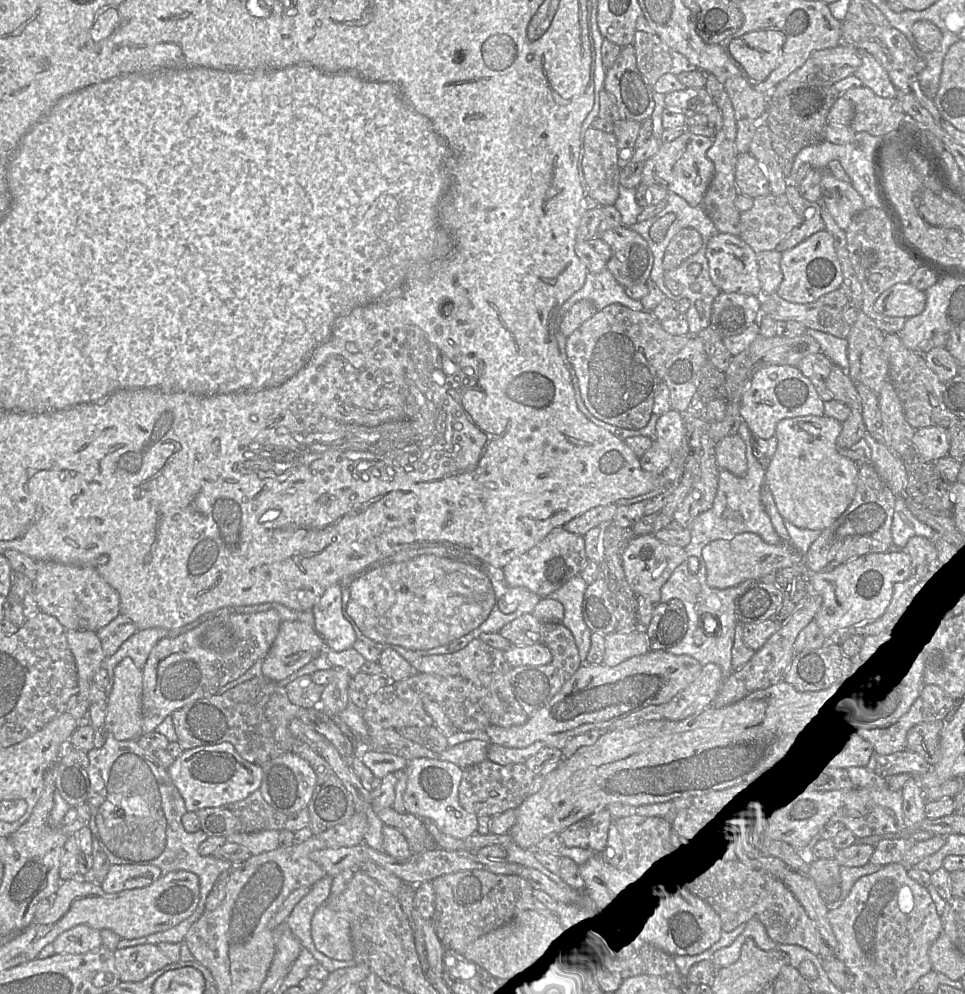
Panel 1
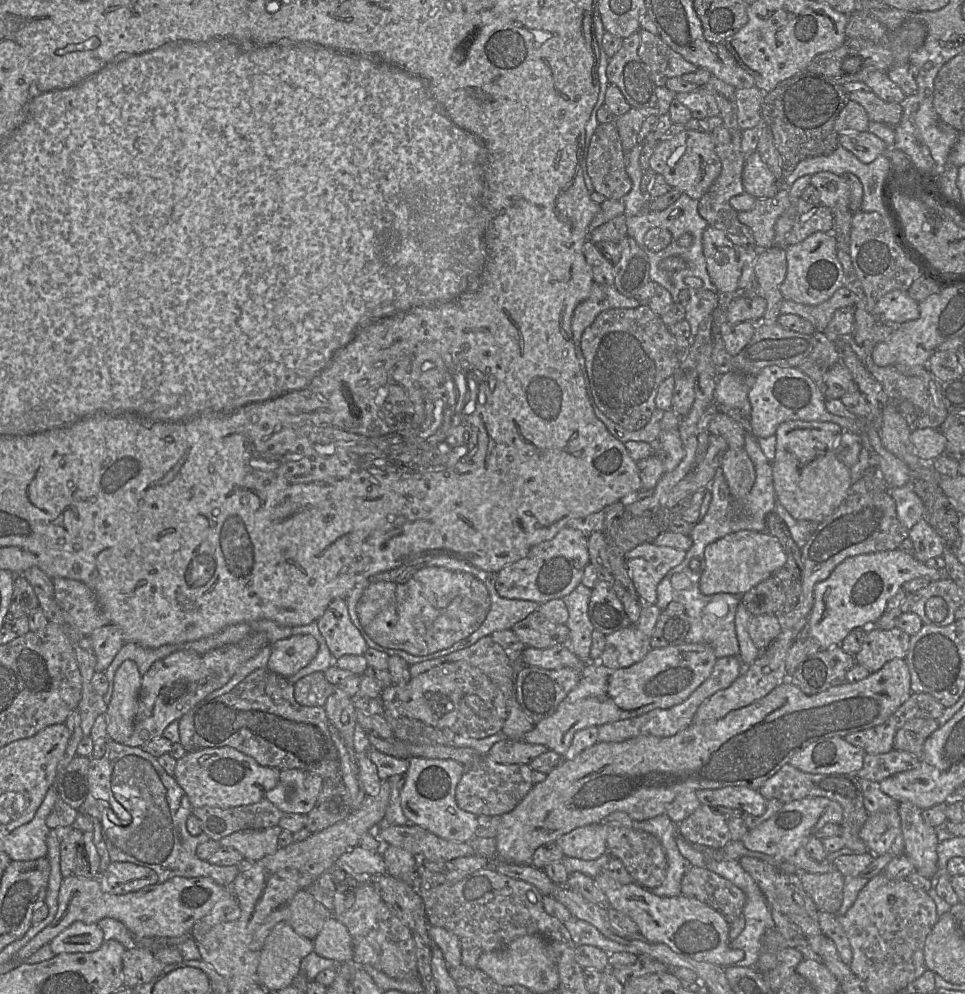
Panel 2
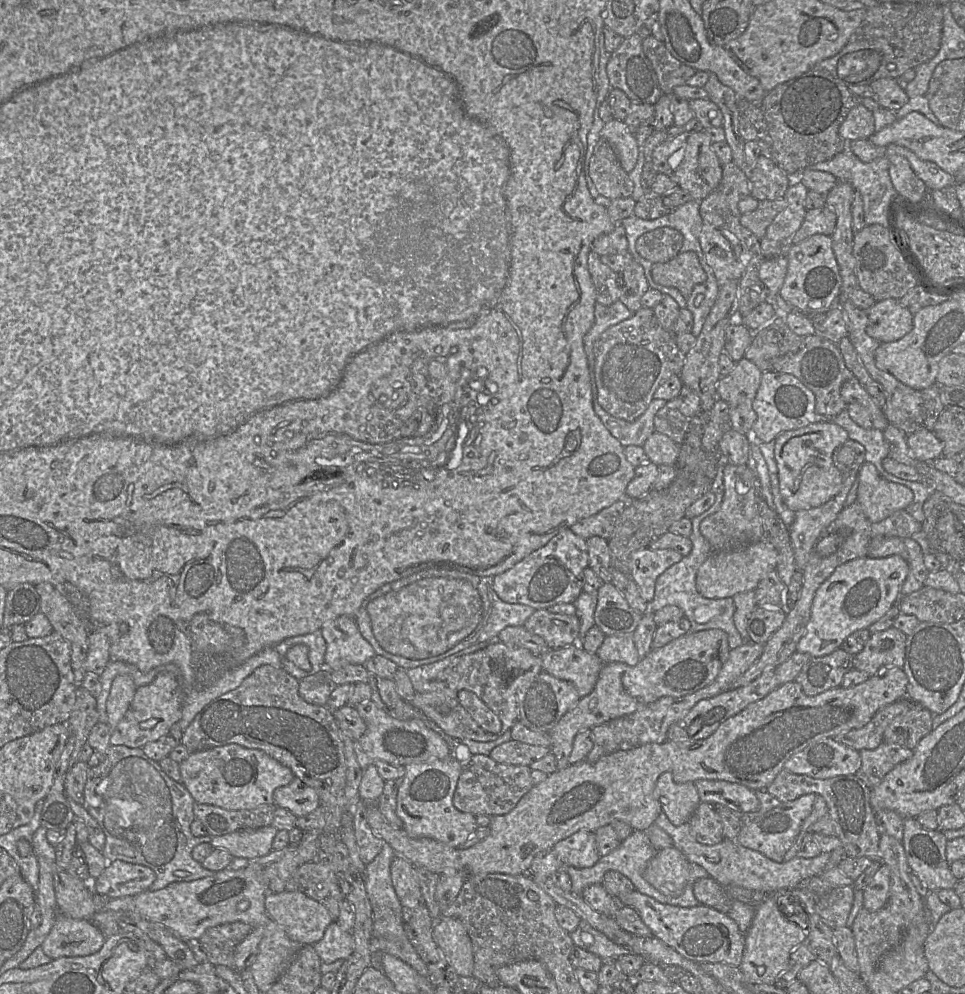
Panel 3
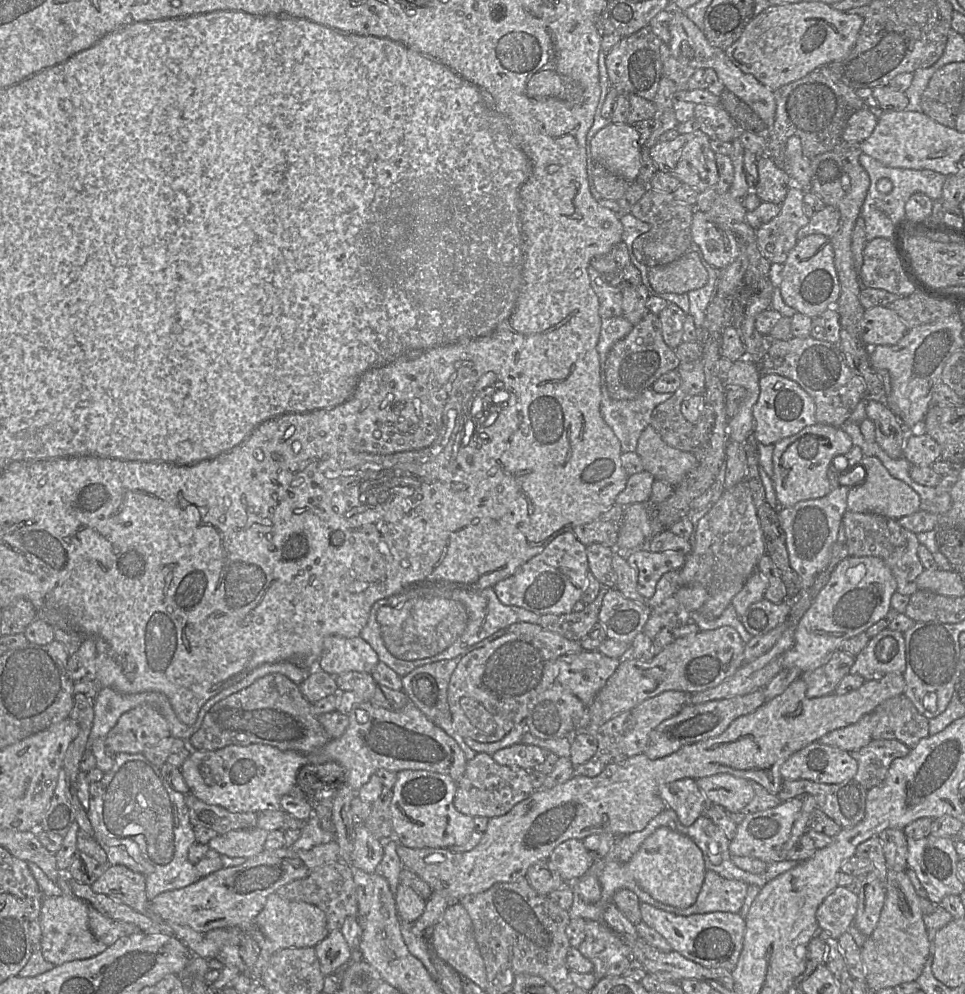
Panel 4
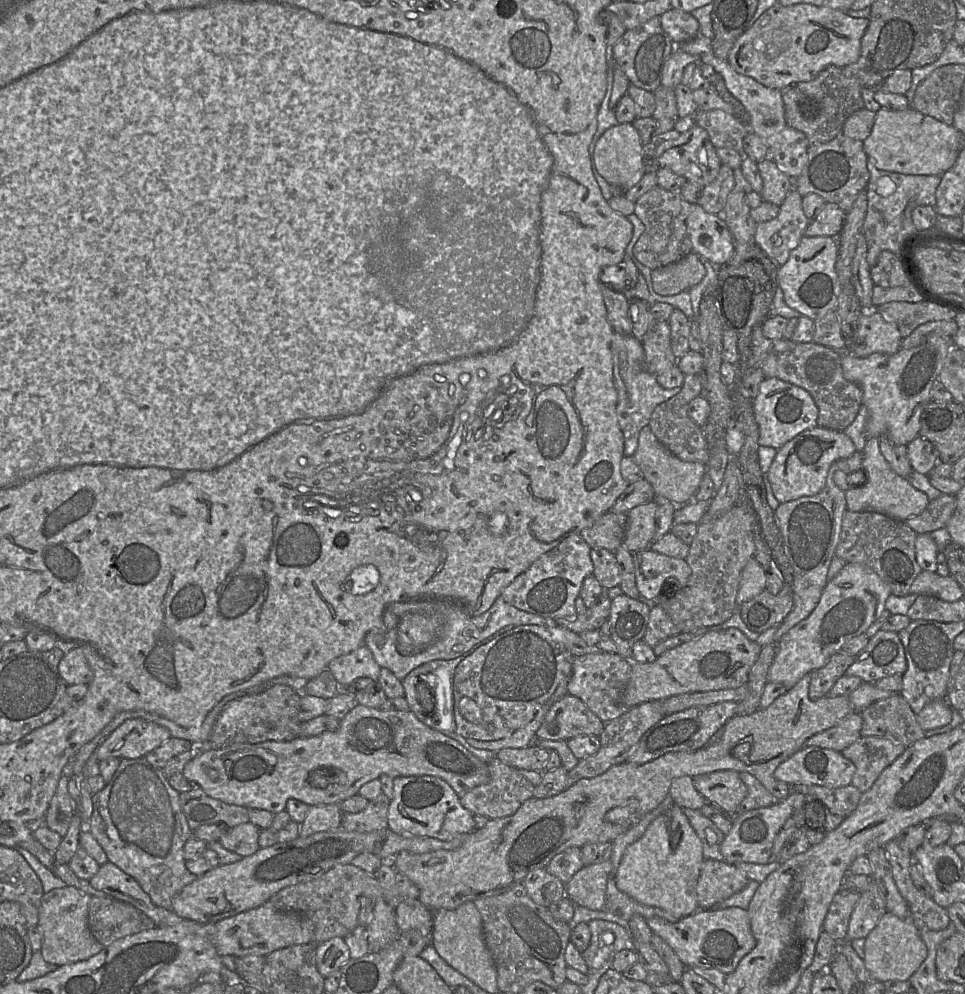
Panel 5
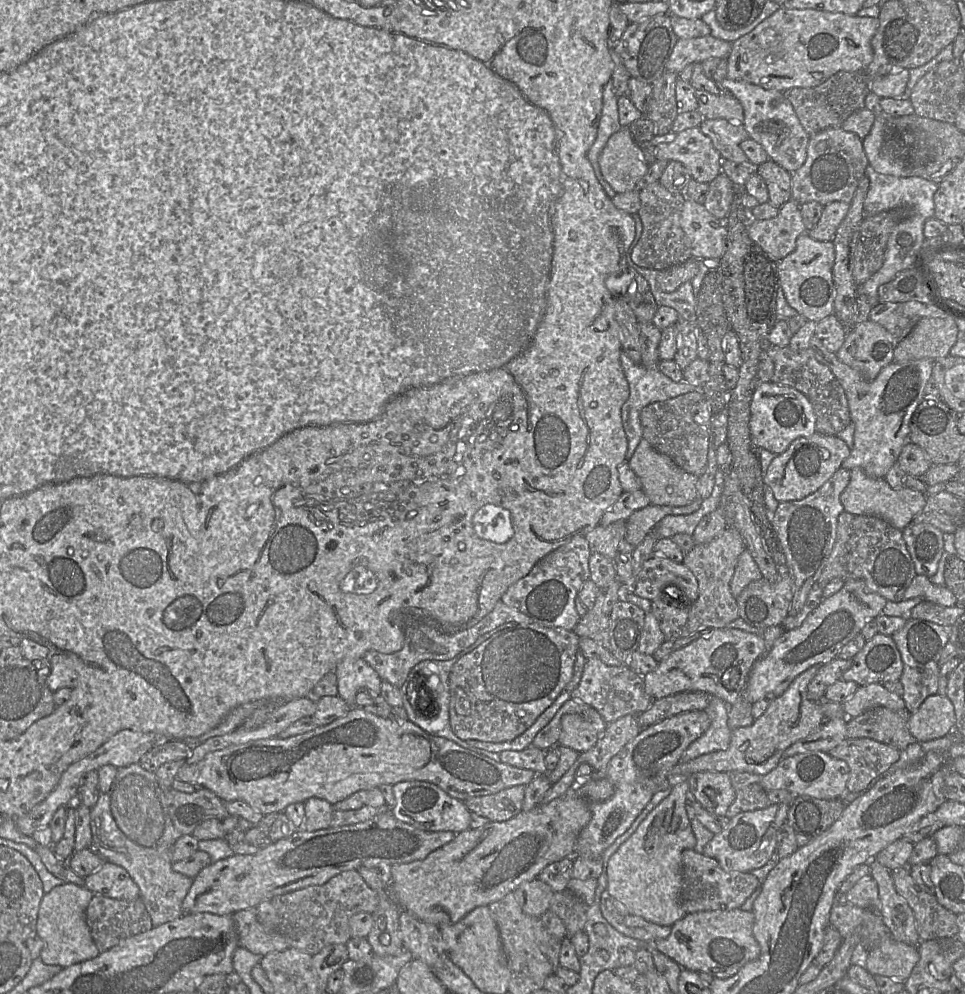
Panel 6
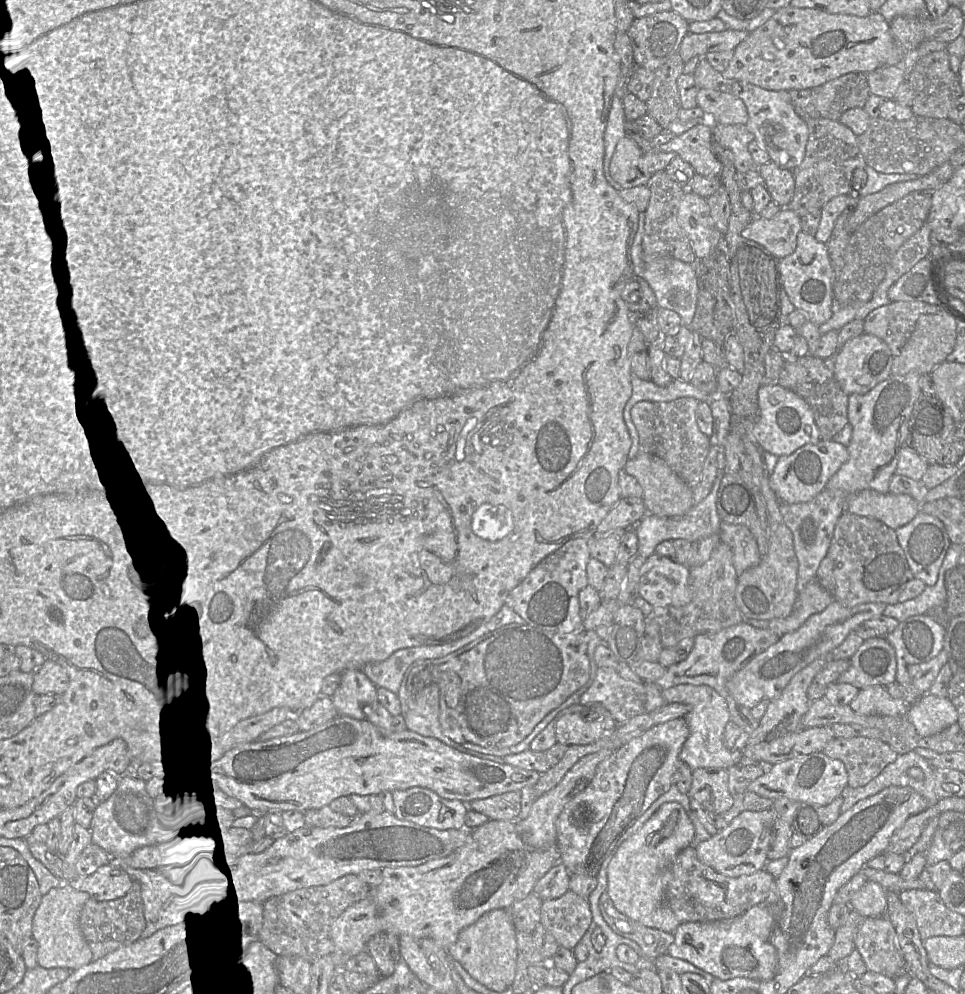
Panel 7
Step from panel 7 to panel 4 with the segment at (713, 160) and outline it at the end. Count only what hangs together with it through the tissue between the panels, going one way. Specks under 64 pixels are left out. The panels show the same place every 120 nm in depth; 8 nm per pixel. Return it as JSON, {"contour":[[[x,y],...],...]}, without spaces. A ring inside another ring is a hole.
{"contour":[[[701,130],[679,134],[670,141],[658,142],[650,149],[650,155],[658,171],[677,178],[682,184],[687,184],[698,192],[707,190],[718,181],[716,154],[710,147],[710,138]]]}

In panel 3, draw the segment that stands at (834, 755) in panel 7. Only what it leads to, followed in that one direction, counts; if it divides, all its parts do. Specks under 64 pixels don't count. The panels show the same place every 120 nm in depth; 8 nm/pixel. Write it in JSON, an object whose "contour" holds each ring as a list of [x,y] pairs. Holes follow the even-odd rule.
{"contour":[[[884,741],[876,749],[863,749],[859,753],[862,764],[855,775],[870,789],[881,783],[896,765],[913,756],[913,750]]]}

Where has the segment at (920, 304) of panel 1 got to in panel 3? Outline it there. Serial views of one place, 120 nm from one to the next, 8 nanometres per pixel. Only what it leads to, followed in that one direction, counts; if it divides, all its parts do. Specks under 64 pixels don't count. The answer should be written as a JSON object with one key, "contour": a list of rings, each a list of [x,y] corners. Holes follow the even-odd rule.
{"contour":[[[898,299],[878,301],[866,312],[866,333],[881,343],[897,341],[913,328],[914,315]]]}

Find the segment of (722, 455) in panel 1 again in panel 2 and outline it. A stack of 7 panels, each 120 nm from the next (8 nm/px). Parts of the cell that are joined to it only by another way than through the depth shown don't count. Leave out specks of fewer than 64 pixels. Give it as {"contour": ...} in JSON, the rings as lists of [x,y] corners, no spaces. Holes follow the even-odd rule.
{"contour":[[[728,448],[721,469],[734,501],[743,501],[752,489],[756,473],[754,465],[744,448]]]}

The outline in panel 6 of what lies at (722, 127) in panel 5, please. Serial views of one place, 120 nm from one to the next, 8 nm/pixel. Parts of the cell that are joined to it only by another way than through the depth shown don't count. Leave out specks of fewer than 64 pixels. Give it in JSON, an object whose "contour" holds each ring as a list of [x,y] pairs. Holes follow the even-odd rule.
{"contour":[[[704,119],[699,127],[712,140],[723,160],[739,163],[749,161],[741,148],[741,142],[749,138],[742,123],[726,119]]]}

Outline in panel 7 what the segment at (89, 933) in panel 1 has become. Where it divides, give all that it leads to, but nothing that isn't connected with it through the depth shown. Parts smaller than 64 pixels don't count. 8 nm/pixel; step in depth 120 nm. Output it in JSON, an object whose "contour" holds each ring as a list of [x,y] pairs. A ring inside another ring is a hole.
{"contour":[[[63,883],[42,896],[32,926],[32,937],[38,942],[38,965],[46,969],[76,970],[94,961],[93,953],[80,926],[81,911],[90,898],[91,895],[81,891],[77,883]]]}

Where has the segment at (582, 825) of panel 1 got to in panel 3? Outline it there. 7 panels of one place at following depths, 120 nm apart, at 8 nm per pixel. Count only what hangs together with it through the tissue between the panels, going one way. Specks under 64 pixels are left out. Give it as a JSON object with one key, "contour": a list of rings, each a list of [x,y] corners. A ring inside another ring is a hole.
{"contour":[[[579,830],[554,845],[553,849],[564,866],[588,868],[598,862],[601,856],[597,849],[594,832]]]}

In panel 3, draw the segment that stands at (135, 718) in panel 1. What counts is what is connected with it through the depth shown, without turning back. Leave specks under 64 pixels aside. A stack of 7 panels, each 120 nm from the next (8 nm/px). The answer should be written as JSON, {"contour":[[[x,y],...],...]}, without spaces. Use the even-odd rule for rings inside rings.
{"contour":[[[118,675],[114,678],[107,700],[107,724],[111,732],[128,711],[136,690],[137,687],[129,675]]]}

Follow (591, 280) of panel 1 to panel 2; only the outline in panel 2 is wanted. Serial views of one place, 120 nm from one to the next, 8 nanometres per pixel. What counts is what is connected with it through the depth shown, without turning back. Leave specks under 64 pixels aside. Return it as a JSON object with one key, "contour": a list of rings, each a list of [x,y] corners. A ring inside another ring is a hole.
{"contour":[[[593,282],[589,296],[574,310],[571,320],[571,330],[576,357],[585,377],[585,359],[581,350],[582,334],[596,317],[610,309],[636,308],[640,302],[636,298],[628,298],[621,294],[614,285],[606,286]]]}

